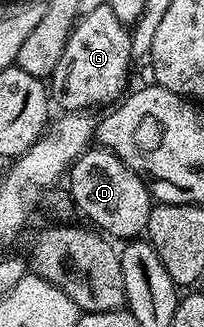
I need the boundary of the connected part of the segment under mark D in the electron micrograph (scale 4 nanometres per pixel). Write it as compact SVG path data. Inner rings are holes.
M99 146L89 147L79 158L74 161L71 168L66 173L66 184L68 180L67 195L70 197L75 211L81 212L85 216L87 223L93 229L99 230L105 237L115 238L120 242L127 242L143 237L148 231L148 219L154 207L154 201L151 192L144 185L144 180L122 158L118 158L109 148Z

